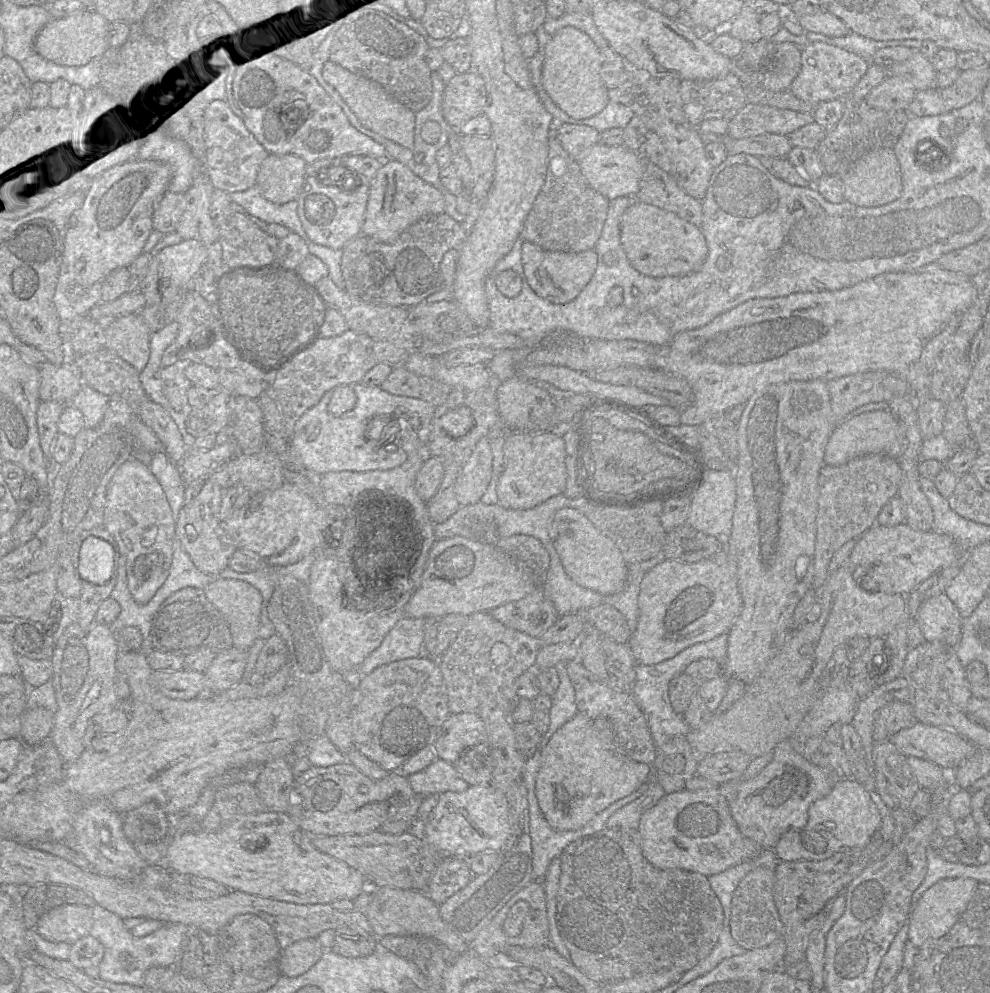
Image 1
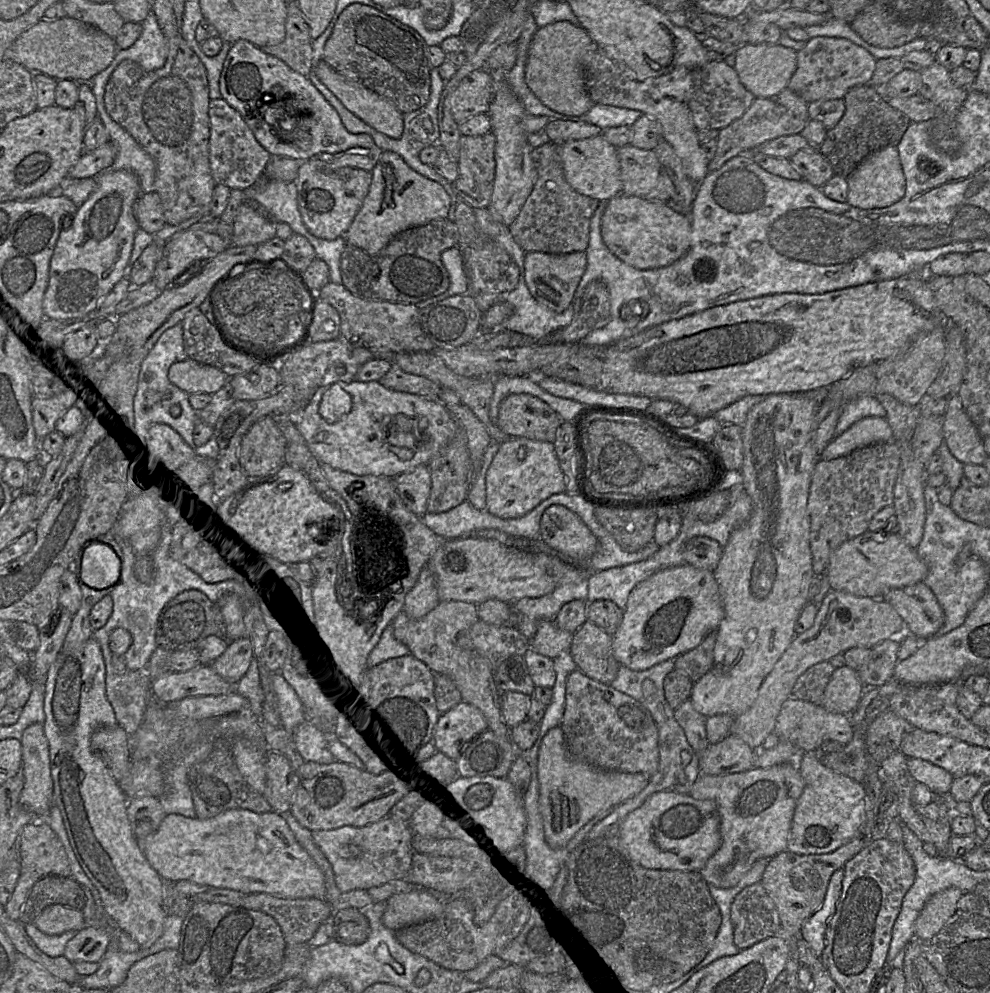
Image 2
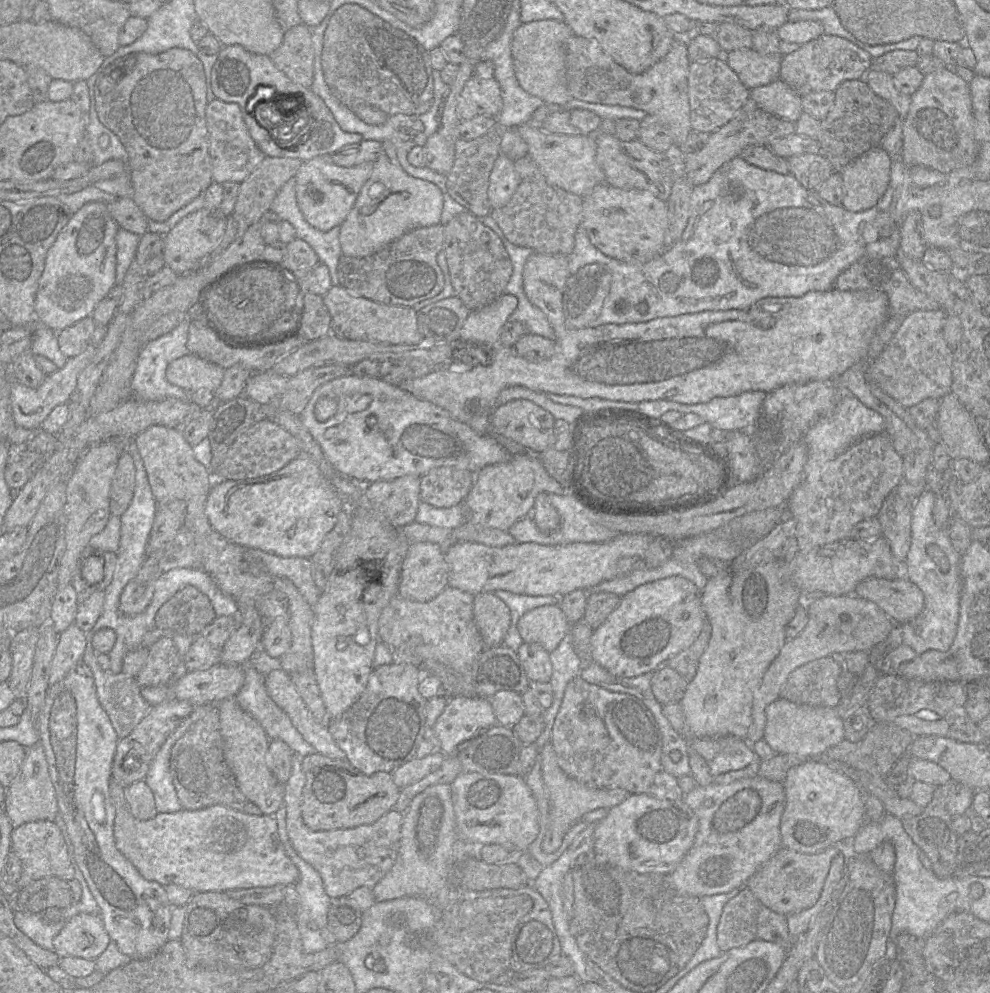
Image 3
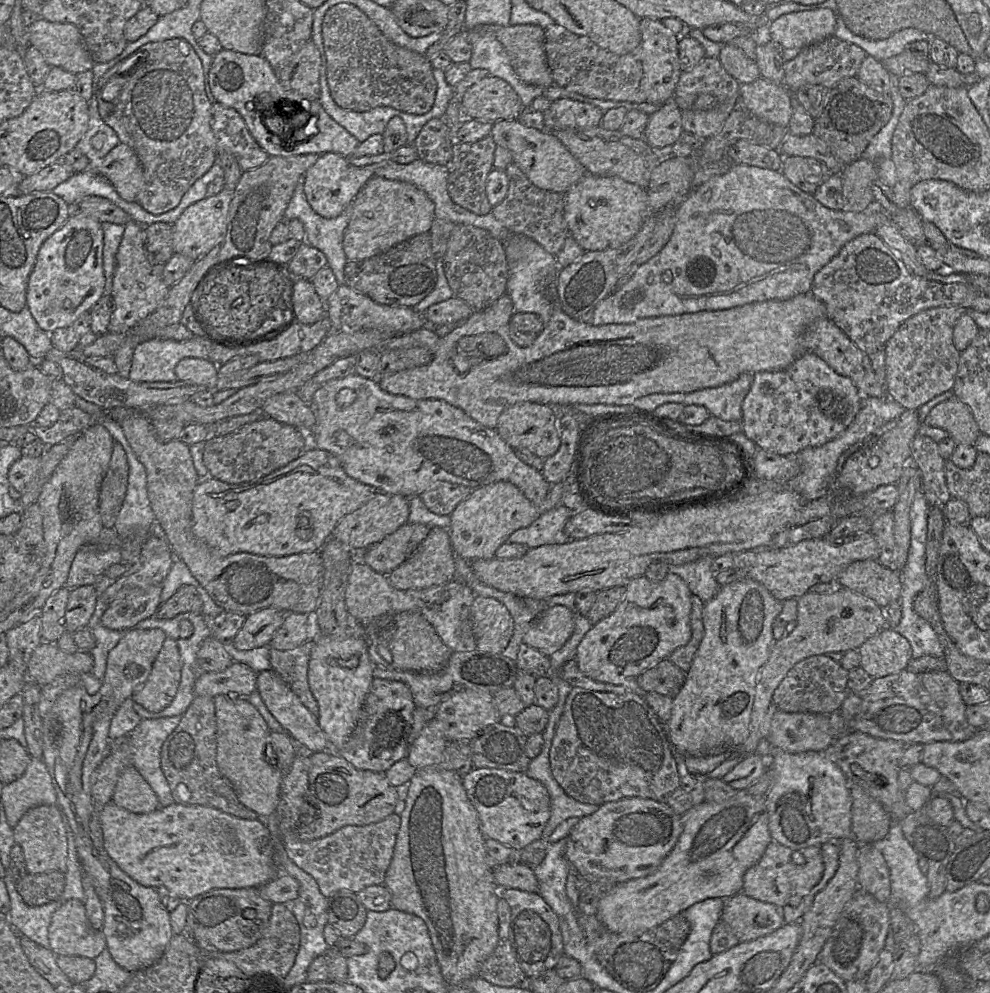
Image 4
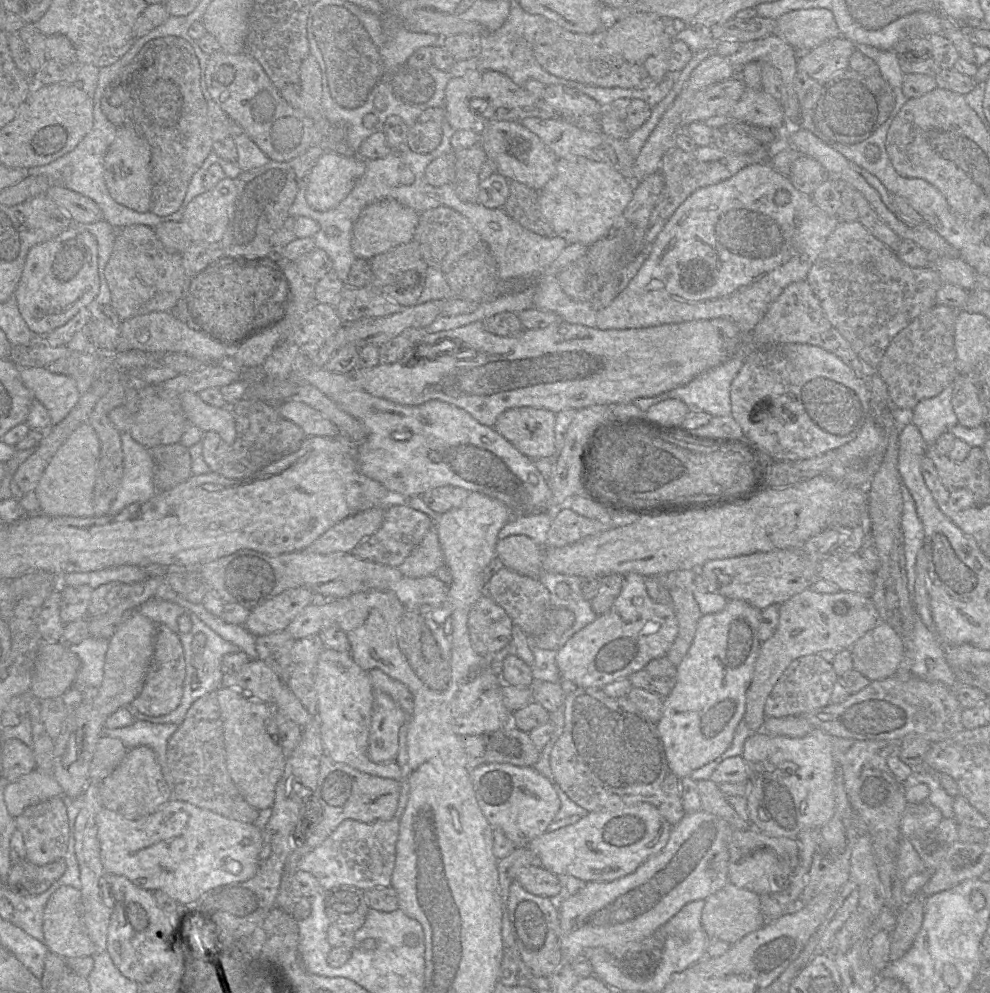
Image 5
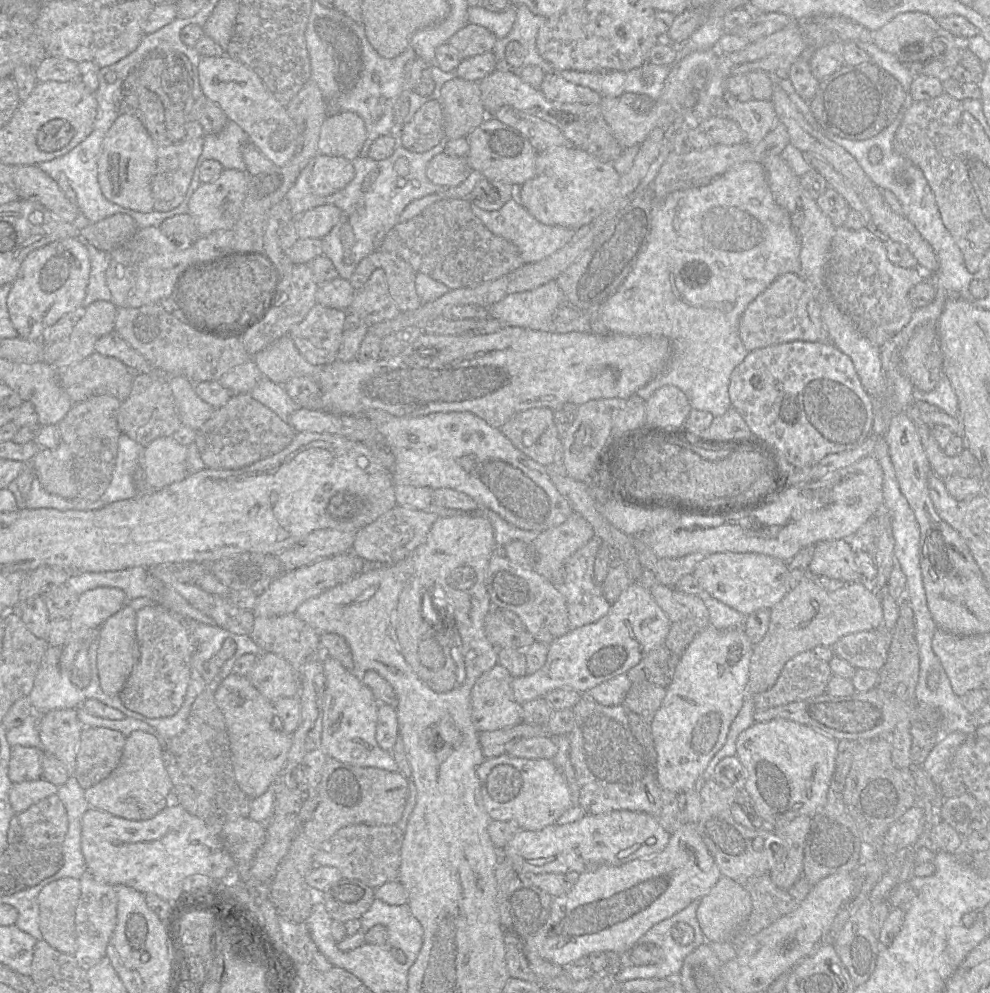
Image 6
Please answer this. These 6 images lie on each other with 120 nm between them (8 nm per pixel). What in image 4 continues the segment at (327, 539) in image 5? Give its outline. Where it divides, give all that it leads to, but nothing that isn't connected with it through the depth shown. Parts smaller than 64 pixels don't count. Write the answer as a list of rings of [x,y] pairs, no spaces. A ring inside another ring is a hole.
[[[376,491],[366,503],[338,522],[331,537],[342,542],[353,552],[365,551],[407,523],[409,511],[409,498]]]

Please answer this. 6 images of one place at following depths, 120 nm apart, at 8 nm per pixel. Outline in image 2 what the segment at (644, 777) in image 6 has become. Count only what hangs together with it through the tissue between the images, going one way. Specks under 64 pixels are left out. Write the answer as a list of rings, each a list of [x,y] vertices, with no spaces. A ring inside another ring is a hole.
[[[580,670],[566,679],[565,710],[560,724],[569,755],[592,767],[649,777],[659,765],[658,728],[649,710],[634,698],[587,677]]]

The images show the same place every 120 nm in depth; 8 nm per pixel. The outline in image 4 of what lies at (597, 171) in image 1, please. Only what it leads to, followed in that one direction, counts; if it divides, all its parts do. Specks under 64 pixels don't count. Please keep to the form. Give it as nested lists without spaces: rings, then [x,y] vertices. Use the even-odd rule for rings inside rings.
[[[500,120],[493,124],[490,135],[497,146],[508,149],[512,163],[528,177],[536,187],[557,193],[566,193],[585,174],[586,169],[568,151],[561,141],[548,130],[528,127],[517,120]]]

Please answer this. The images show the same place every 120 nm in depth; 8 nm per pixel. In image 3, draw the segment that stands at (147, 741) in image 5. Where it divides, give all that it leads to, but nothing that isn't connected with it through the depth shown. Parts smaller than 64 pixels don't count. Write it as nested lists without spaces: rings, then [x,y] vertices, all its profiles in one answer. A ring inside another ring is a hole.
[[[217,704],[195,706],[192,713],[166,739],[153,759],[143,780],[154,794],[156,809],[159,813],[175,813],[183,809],[170,771],[171,750],[176,741],[214,705]]]

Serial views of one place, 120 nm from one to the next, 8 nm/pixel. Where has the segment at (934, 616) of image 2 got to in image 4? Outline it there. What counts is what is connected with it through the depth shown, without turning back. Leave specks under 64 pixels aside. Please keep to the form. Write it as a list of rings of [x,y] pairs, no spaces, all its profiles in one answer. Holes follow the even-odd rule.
[[[878,560],[856,561],[836,578],[835,586],[874,601],[884,608],[900,600],[900,573],[884,567]]]

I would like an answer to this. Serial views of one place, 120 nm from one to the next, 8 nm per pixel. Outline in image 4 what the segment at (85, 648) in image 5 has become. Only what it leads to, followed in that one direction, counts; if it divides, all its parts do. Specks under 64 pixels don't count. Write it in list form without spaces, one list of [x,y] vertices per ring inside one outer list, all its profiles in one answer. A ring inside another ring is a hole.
[[[99,595],[95,613],[88,626],[96,639],[95,647],[89,651],[94,660],[90,673],[100,680],[105,674],[109,652],[119,643],[127,631],[111,630],[100,623],[100,618],[108,606],[103,603]]]

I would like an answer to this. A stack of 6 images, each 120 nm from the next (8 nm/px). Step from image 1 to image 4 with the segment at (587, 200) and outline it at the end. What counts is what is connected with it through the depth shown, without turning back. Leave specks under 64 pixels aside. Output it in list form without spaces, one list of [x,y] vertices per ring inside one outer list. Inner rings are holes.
[[[514,163],[509,164],[505,172],[509,188],[504,200],[493,207],[494,217],[511,233],[531,238],[546,252],[556,256],[570,235],[564,218],[565,193],[551,192],[536,187]]]

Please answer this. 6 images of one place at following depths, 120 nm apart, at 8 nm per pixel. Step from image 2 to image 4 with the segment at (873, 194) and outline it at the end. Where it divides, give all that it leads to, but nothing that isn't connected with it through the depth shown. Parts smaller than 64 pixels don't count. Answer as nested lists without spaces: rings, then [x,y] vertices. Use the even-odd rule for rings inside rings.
[[[859,158],[845,166],[840,173],[842,179],[843,208],[845,212],[862,212],[874,202],[872,186],[877,180],[875,165]]]

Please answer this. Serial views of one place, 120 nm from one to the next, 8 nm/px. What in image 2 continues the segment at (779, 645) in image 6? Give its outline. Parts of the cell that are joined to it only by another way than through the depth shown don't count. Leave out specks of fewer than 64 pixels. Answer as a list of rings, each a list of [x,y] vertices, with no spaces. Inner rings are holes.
[[[830,589],[818,605],[813,625],[795,635],[790,645],[761,684],[753,705],[734,719],[730,734],[741,738],[751,748],[761,750],[769,735],[774,733],[782,704],[792,697],[797,679],[811,666],[829,661],[850,648],[872,648],[888,638],[902,635],[905,627],[897,611],[882,598],[858,597]]]

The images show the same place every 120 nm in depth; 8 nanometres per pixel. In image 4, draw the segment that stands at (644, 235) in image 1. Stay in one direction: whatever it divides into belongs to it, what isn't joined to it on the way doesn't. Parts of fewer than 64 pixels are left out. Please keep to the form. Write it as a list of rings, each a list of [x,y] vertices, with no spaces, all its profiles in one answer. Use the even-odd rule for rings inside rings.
[[[585,174],[565,193],[564,218],[570,236],[584,251],[602,251],[616,248],[633,238],[649,216],[646,189],[619,177]]]

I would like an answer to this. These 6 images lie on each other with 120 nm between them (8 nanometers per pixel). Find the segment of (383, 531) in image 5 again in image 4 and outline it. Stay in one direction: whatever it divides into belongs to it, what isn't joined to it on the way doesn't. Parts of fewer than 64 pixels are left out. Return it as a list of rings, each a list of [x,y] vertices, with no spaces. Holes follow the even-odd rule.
[[[407,522],[367,548],[363,554],[363,562],[374,571],[388,575],[410,557],[426,538],[429,530],[427,525]]]

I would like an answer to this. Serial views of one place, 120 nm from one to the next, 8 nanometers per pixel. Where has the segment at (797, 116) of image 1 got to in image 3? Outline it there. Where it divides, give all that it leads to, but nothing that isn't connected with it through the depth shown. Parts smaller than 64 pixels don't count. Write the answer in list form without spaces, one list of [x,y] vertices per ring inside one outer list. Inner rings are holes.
[[[748,99],[734,118],[710,134],[707,144],[701,150],[685,154],[686,177],[694,187],[704,184],[722,165],[740,157],[745,148],[769,146],[776,140],[794,134],[795,128],[794,122],[771,114],[760,108],[754,100]]]

